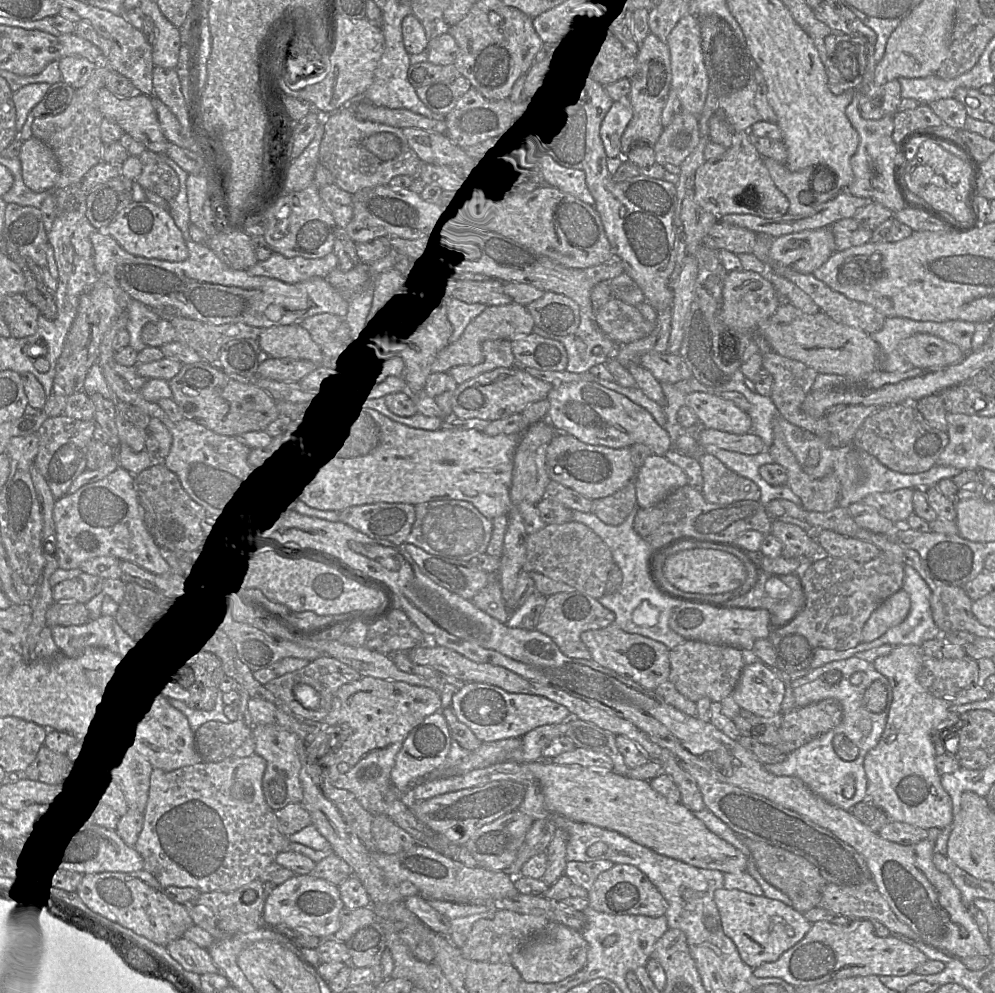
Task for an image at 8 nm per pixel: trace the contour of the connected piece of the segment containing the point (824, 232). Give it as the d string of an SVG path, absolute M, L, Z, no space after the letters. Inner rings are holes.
M830 228L804 230L773 239L769 257L802 274L812 274L836 252Z

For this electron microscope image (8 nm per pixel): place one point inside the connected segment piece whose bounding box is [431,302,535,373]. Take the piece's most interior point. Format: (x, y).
(507, 322)

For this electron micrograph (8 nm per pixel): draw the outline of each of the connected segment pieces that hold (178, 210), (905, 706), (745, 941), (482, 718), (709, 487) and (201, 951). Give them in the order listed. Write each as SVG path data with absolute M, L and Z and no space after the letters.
M160 153L160 157L163 159L167 165L174 169L179 178L180 189L178 194L168 201L172 218L175 224L181 230L183 238L186 242L191 241L191 236L189 232L189 227L191 224L190 220L190 208L188 204L186 183L188 178L188 173L183 170L175 161L166 155L166 153Z
M898 645L892 651L873 662L875 669L885 676L893 690L893 702L889 709L885 729L876 747L864 759L868 780L867 797L880 808L889 820L907 823L919 828L944 829L953 823L952 800L941 785L941 775L936 769L935 751L932 743L933 729L950 713L950 706L927 692L918 681L918 674L925 657L920 646Z
M717 889L714 901L718 908L724 933L735 943L741 959L753 969L777 961L787 950L795 946L810 931L810 923L803 913L783 902L765 896L756 896L738 889Z
M478 682L459 685L453 695L451 708L456 717L482 742L520 738L536 727L561 724L571 717L565 706L543 696L509 693L500 687Z
M702 453L698 461L703 475L702 495L706 501L714 504L730 504L740 500L760 501L759 487L729 469L715 456Z
M181 937L171 941L166 947L172 957L189 971L199 974L219 972L208 949L191 940Z

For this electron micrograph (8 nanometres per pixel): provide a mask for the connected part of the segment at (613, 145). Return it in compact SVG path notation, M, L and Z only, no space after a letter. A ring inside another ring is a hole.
M627 97L614 101L608 107L599 126L599 138L608 158L621 156L620 138L632 117Z

